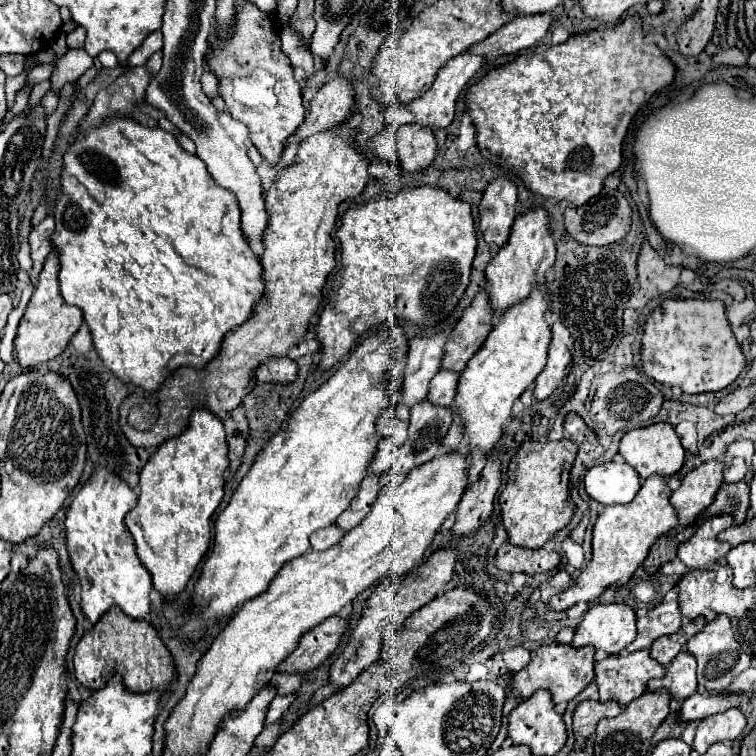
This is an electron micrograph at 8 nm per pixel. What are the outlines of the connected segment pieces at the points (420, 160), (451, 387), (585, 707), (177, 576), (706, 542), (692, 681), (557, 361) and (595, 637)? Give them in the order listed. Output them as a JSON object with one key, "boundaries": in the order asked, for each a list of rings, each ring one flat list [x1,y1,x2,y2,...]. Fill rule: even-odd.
{"boundaries":[[[404,124,398,128,396,148,398,148,398,166,408,172,424,170,432,164,438,154,436,132,420,124]],[[440,370,440,372,438,372,438,374,432,378,428,398,430,398,434,404,450,406,450,404,452,404,452,400,456,398,458,380,460,380,460,374,458,374,458,372]],[[586,700,580,702,574,710,574,736,578,742,590,738,596,732,596,724,602,718,614,718,620,714,620,704,612,702,594,702,594,700]],[[196,412,192,416,192,424,184,436,176,440,164,442,146,462,140,472,140,498,138,506,128,512,126,526,130,528,138,558,146,566,152,576,156,592,166,600,174,602,178,594,186,588,188,580,192,578,196,566,204,558,210,546,210,518,216,512,218,504,224,496,224,470,228,468,228,446,226,446,226,432,218,416,212,412]],[[716,516,706,520,690,540,682,542,678,546,678,558,690,568,690,570,706,570,708,566,714,566,720,558,724,558,730,552,730,544,718,542,716,536,730,528,734,524,732,516]],[[682,650,668,666,666,676,648,682,648,690,666,688,674,700,684,702,690,694,696,692,696,660,692,654]],[[562,322,552,324,552,348,548,350,548,362,540,376,536,378,534,386,534,396,536,400,548,398,556,386,568,376,570,364,572,364,572,336,568,328]],[[594,604,576,628,572,646,594,646,596,650,606,650,608,654,620,654,636,638,636,614,626,604]]]}

